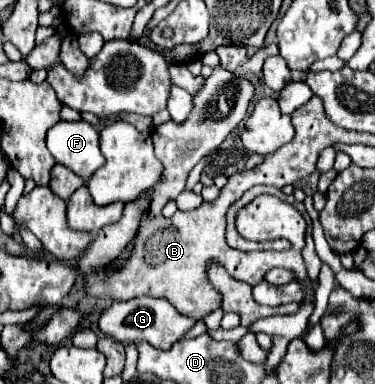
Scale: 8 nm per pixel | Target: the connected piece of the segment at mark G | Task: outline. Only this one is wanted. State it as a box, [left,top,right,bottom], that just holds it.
[99,297,195,349]

